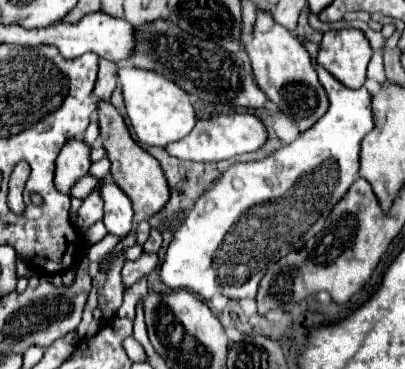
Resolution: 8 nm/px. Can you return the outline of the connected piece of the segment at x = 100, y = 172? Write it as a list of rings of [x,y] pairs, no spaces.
[[[100,159],[100,161],[96,161],[96,163],[92,163],[92,167],[90,167],[90,175],[92,177],[96,177],[96,179],[104,179],[106,175],[108,175],[108,159]]]

